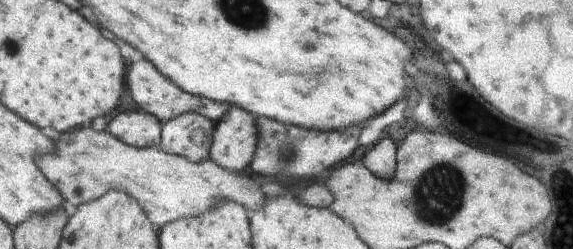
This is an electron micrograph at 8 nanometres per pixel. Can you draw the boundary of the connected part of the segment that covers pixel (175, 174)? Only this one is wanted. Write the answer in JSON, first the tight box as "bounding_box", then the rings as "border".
{"bounding_box":[35,126,265,230],"border":[[[90,126],[63,132],[56,141],[55,152],[37,156],[35,162],[61,194],[68,217],[80,204],[101,198],[109,190],[118,190],[135,199],[157,230],[183,216],[201,216],[213,210],[221,199],[235,200],[248,212],[261,208],[265,202],[265,194],[255,180],[243,174],[233,174],[210,158],[191,162],[183,156],[167,154],[158,147],[135,148],[107,130],[93,130]]]}

